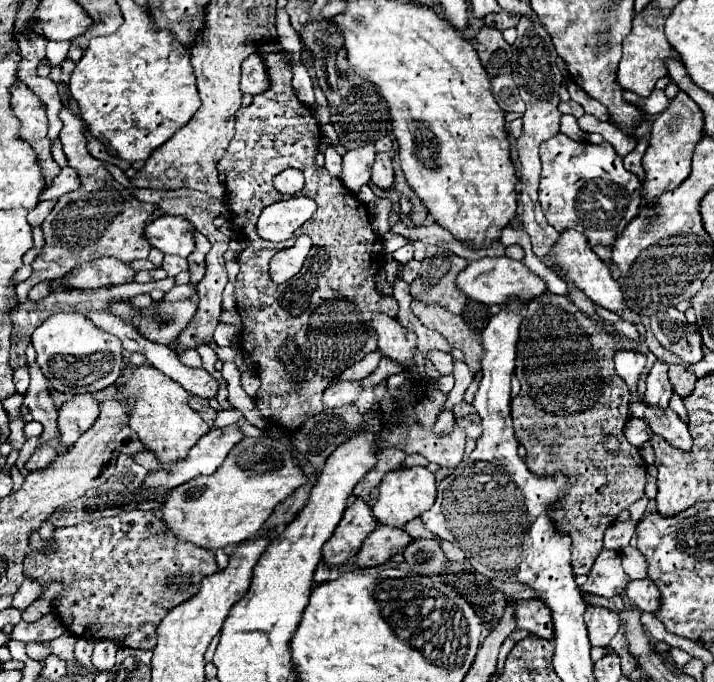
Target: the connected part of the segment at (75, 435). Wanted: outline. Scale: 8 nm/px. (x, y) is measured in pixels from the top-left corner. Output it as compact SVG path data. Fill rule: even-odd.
M76 394L58 410L58 432L62 446L70 448L98 418L98 400L92 394Z

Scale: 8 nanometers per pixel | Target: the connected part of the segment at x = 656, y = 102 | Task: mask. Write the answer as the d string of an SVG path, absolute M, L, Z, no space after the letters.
M654 90L648 98L642 98L642 96L636 96L634 92L624 92L622 96L626 102L634 104L636 108L640 108L644 114L652 116L652 114L660 114L668 108L668 98L664 94L664 90Z

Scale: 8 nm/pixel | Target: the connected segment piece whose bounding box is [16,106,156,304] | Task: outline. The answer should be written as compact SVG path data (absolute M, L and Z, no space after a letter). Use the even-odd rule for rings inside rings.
M66 106L60 110L60 120L64 122L64 128L60 132L60 140L64 146L64 154L68 158L68 166L76 170L80 176L80 188L76 192L64 194L48 218L42 224L44 230L44 248L32 262L32 276L16 286L18 302L28 300L28 292L46 280L60 278L68 272L72 272L82 262L90 262L102 256L114 256L122 262L132 262L138 258L148 258L150 244L146 242L142 228L144 222L150 218L150 214L156 210L154 204L146 204L130 196L130 192L118 184L112 174L106 170L102 160L96 160L86 150L86 138L84 138L84 122L80 116L72 114Z

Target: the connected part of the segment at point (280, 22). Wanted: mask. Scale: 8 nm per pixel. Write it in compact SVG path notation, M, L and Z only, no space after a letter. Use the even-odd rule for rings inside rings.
M278 10L276 12L276 28L278 28L278 42L282 44L282 48L294 52L294 60L300 62L302 42L300 42L298 32L292 28L290 18L288 18L288 14L284 10Z

